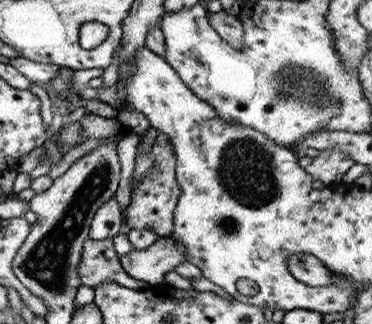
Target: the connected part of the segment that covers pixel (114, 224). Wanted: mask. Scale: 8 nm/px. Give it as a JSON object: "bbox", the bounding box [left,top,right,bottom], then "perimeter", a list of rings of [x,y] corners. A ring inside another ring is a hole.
{"bbox":[88,195,121,240],"perimeter":[[[113,195],[95,211],[89,225],[88,238],[91,240],[115,238],[121,229],[119,217],[120,209]]]}

